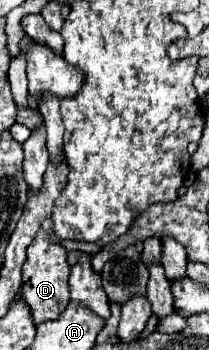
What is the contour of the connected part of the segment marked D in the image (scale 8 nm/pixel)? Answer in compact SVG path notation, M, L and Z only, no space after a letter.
M45 218L41 224L37 236L33 238L29 250L27 250L27 262L23 266L23 284L21 284L21 294L23 300L29 304L33 312L33 322L41 324L45 320L53 320L65 310L69 304L69 264L65 260L67 250L49 238L49 232L53 232L53 222L51 218Z

